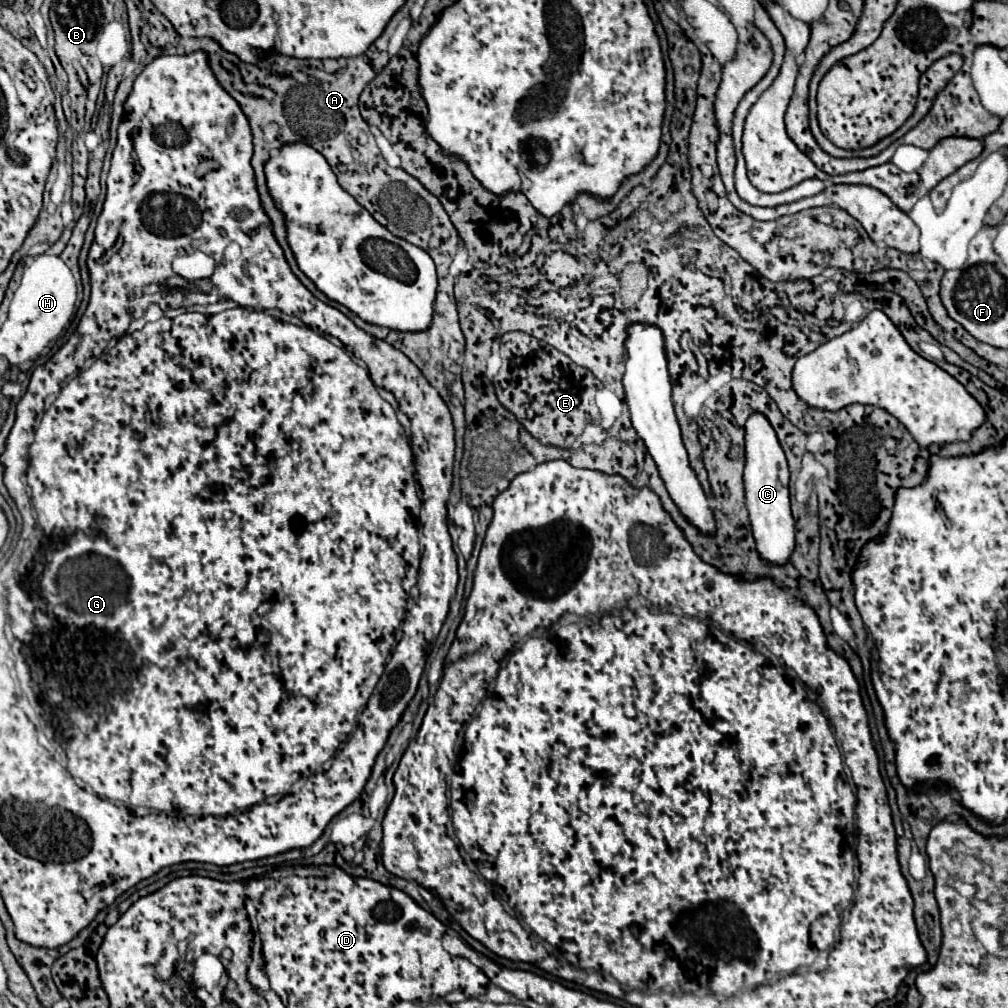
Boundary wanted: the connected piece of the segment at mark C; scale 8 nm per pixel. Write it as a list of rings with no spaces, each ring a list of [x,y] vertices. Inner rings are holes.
[[[755,412],[745,422],[745,500],[749,510],[749,520],[759,554],[773,564],[783,564],[793,552],[795,544],[795,520],[791,516],[789,502],[789,468],[785,452],[777,440],[777,434],[769,420]]]

